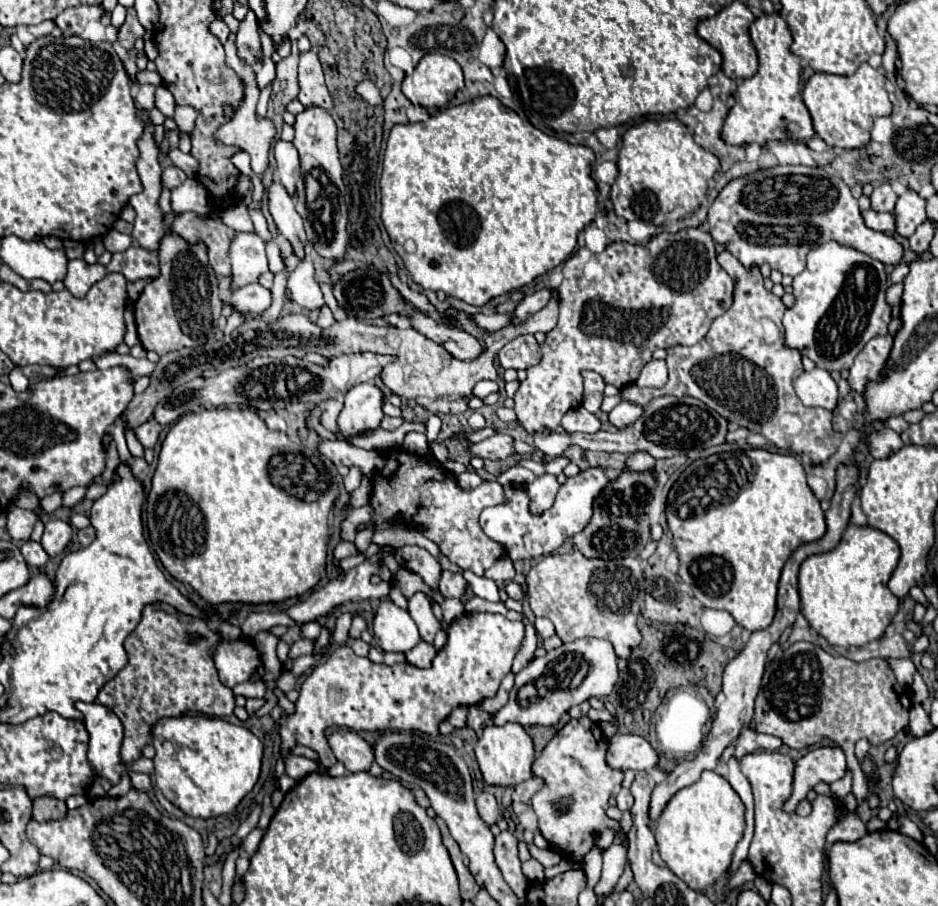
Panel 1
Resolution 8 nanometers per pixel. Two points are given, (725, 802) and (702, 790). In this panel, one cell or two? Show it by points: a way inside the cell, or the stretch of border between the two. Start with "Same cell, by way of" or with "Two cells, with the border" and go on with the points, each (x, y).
Same cell, by way of (724, 799)

